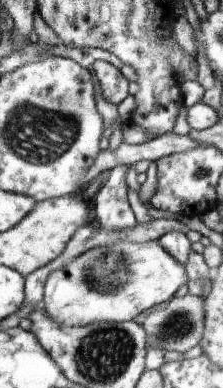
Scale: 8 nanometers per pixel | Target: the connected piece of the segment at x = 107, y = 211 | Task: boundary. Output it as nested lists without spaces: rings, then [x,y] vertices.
[[[129,165],[111,169],[111,174],[95,198],[96,225],[107,230],[127,230],[137,226],[135,216],[127,202],[127,176]]]

